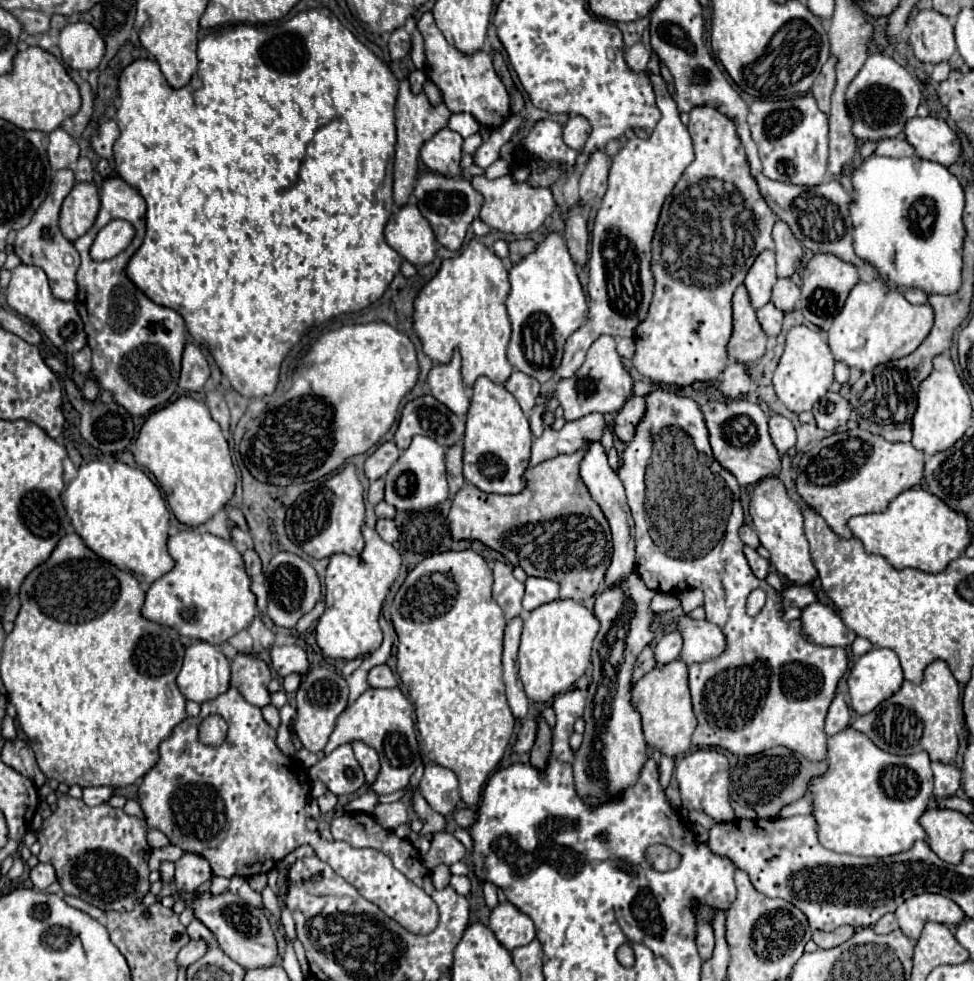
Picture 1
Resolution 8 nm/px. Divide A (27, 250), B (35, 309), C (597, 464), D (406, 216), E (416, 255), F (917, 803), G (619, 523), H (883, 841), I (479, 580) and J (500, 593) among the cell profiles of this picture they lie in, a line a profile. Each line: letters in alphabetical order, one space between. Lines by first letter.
A
B
C G
D E
F H
I
J

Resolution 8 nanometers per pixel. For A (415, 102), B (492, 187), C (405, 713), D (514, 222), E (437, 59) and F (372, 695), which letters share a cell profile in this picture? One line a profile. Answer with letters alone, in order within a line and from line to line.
A
B D
C F
E

